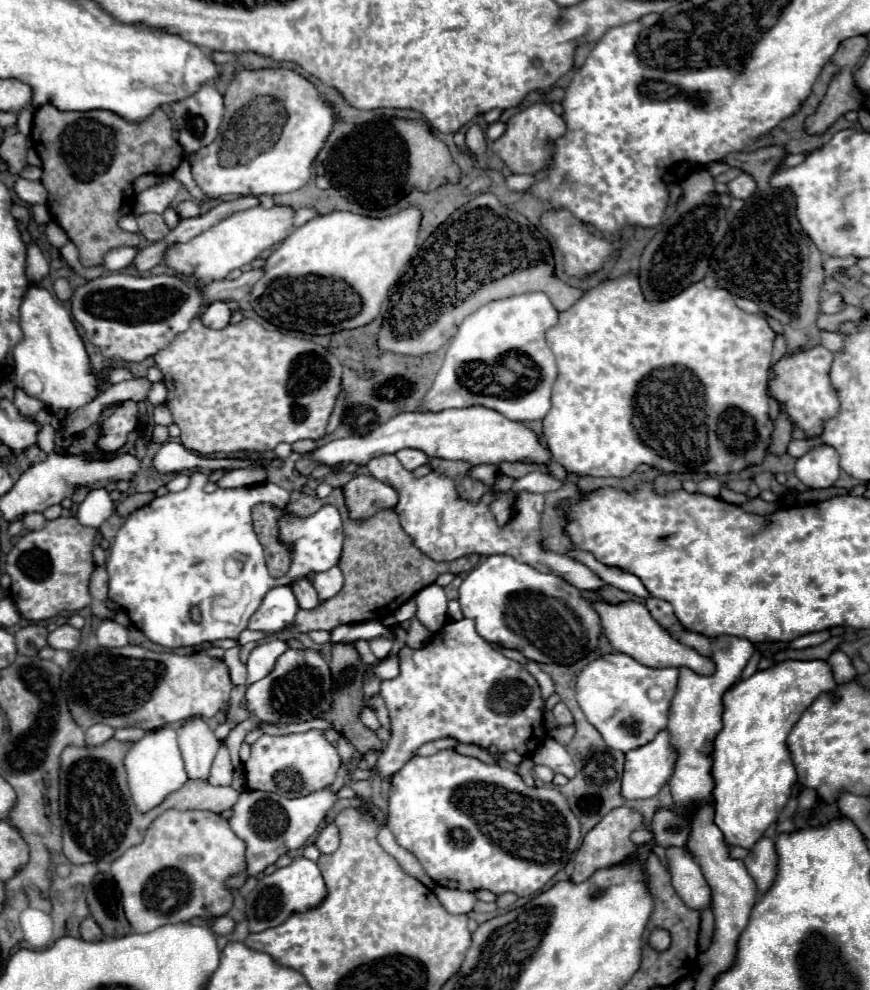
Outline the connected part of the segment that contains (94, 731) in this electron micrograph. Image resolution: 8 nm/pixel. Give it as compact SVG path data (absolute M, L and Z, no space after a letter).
M94 724L86 730L86 746L100 746L104 742L108 742L114 734L114 728L106 726L106 724Z

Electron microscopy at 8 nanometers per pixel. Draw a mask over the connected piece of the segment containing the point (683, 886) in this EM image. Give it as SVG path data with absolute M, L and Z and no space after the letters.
M666 846L668 872L672 876L672 886L688 908L704 910L710 904L710 888L702 876L700 866L686 848Z

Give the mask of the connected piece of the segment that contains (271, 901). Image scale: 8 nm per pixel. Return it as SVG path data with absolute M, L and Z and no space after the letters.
M296 858L290 866L278 868L276 872L260 878L256 888L246 898L246 906L250 908L250 912L246 912L250 916L248 918L250 930L262 932L262 930L280 926L290 914L316 908L324 900L324 896L326 896L326 886L318 870L318 864L308 858Z

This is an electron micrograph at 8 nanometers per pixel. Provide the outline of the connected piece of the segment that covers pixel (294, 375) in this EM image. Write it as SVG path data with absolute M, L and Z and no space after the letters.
M196 318L168 348L154 354L154 364L162 372L162 382L168 390L166 408L180 428L182 446L202 456L240 450L268 452L280 442L292 444L302 438L318 440L324 436L324 428L342 388L342 364L330 350L310 340L266 330L252 318L228 324L222 330L204 328L200 318Z

